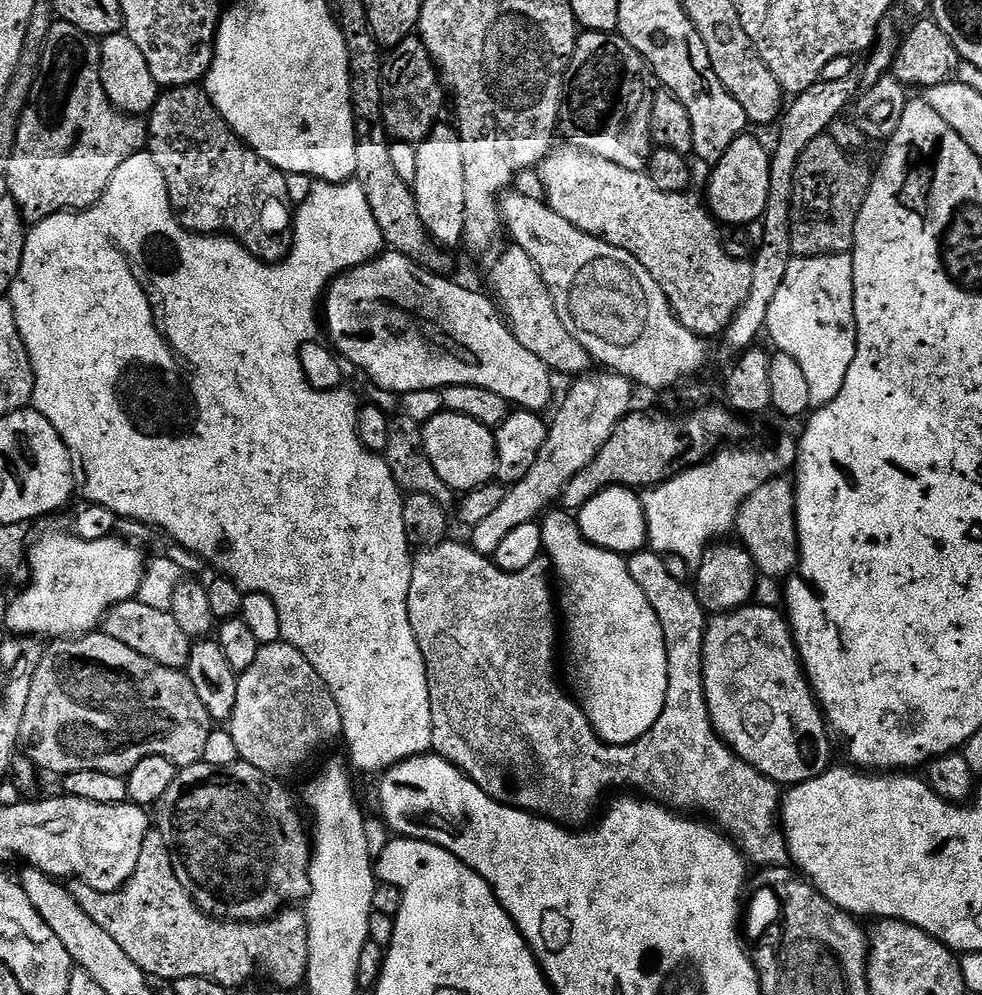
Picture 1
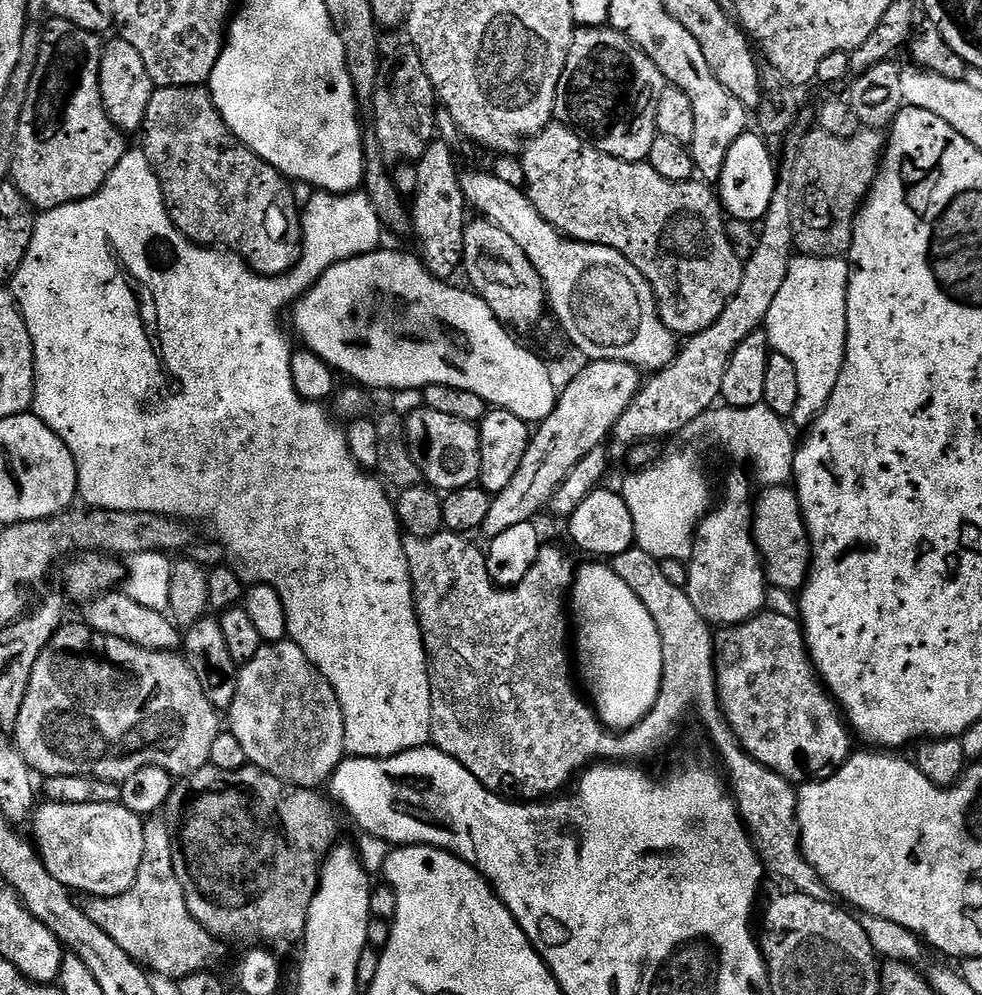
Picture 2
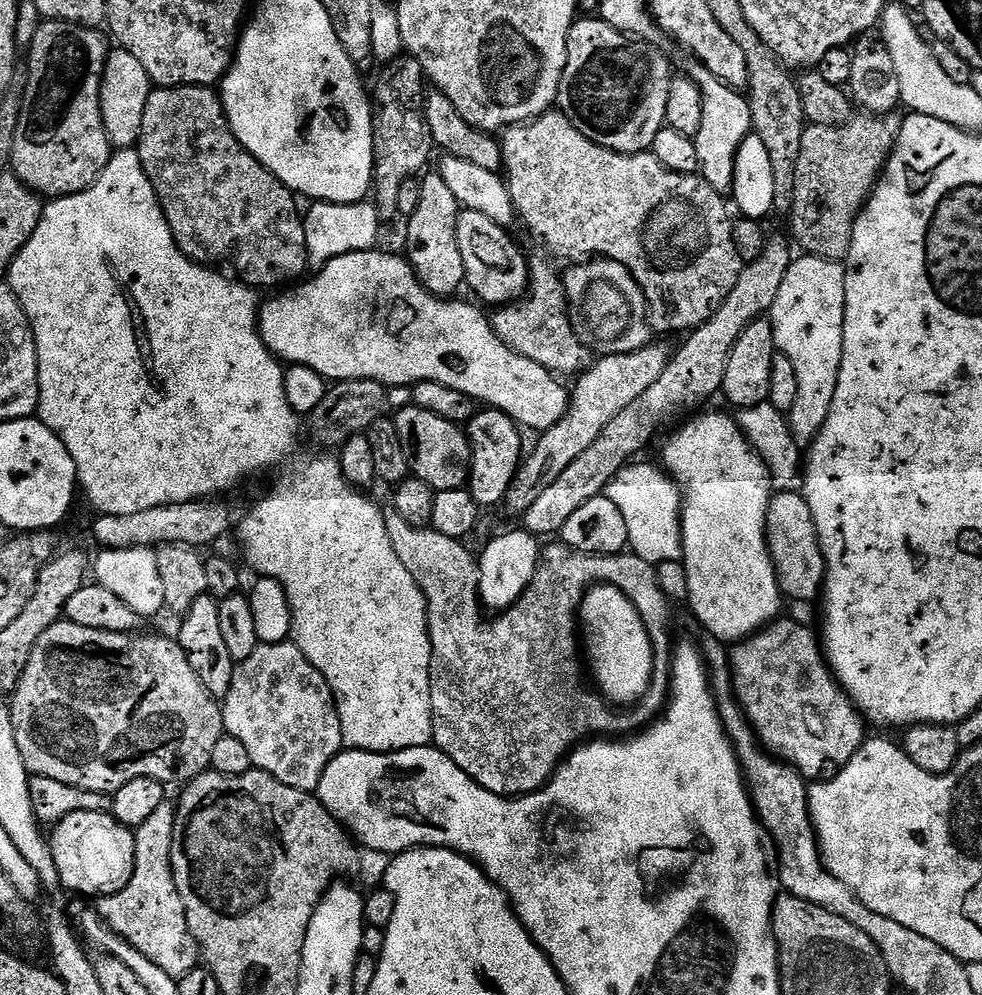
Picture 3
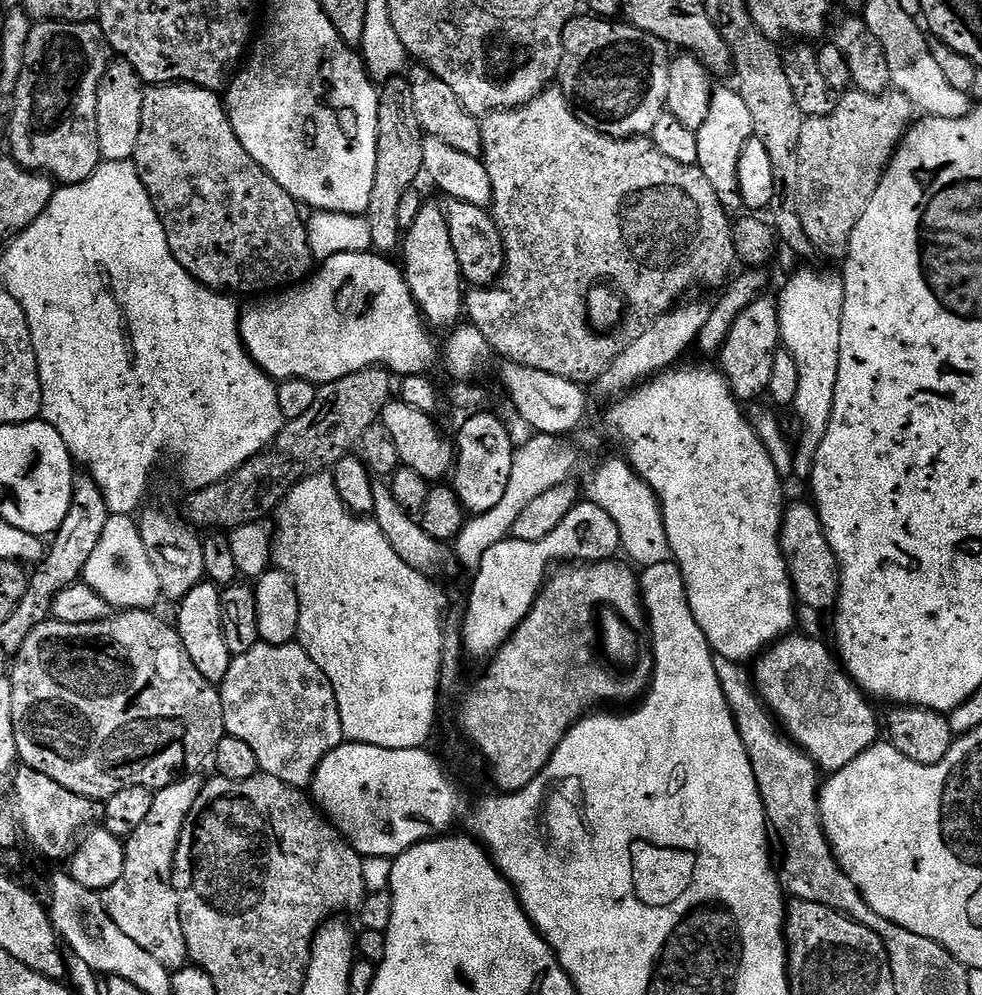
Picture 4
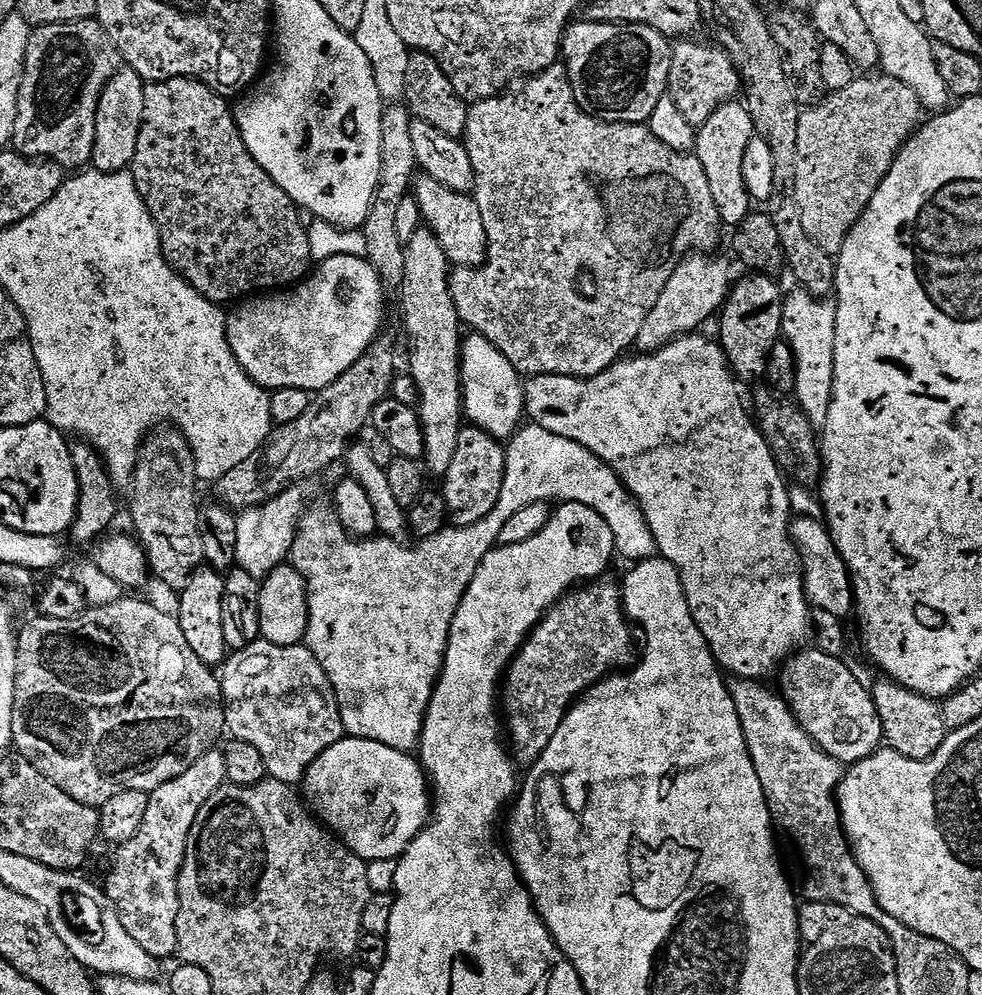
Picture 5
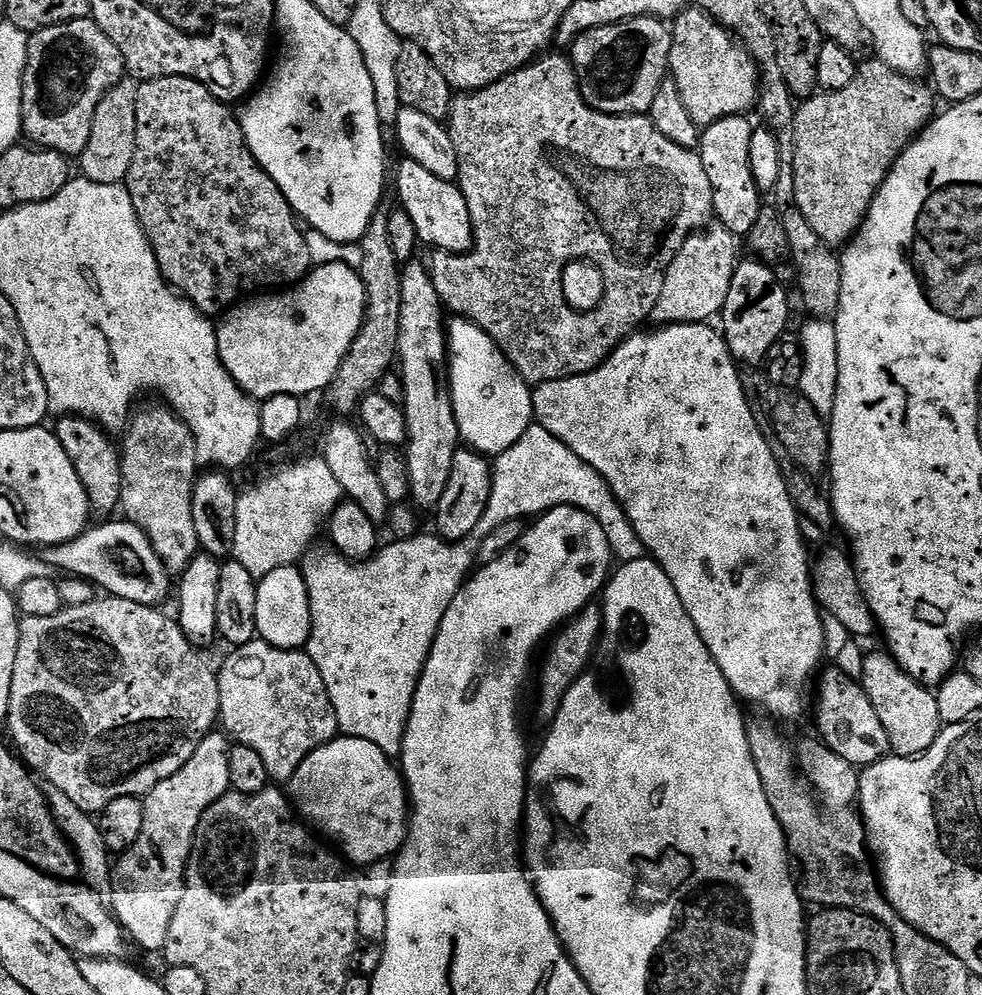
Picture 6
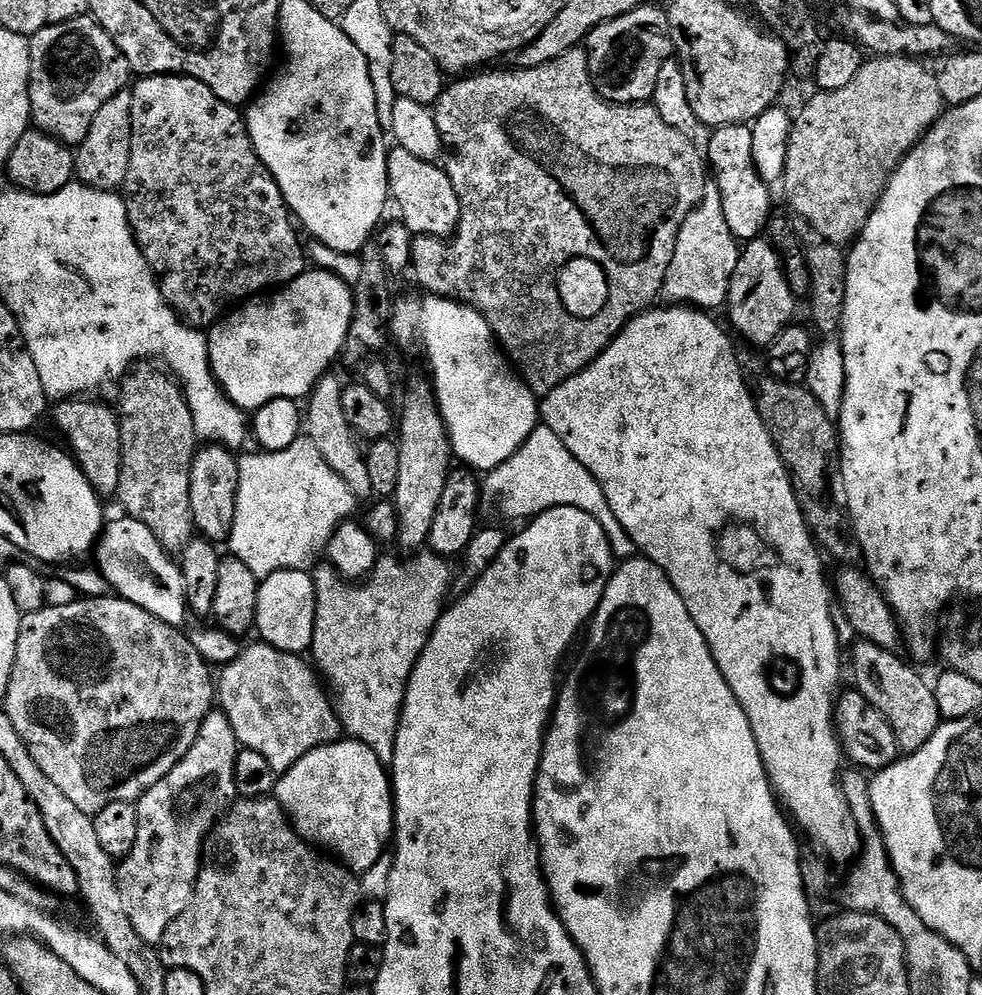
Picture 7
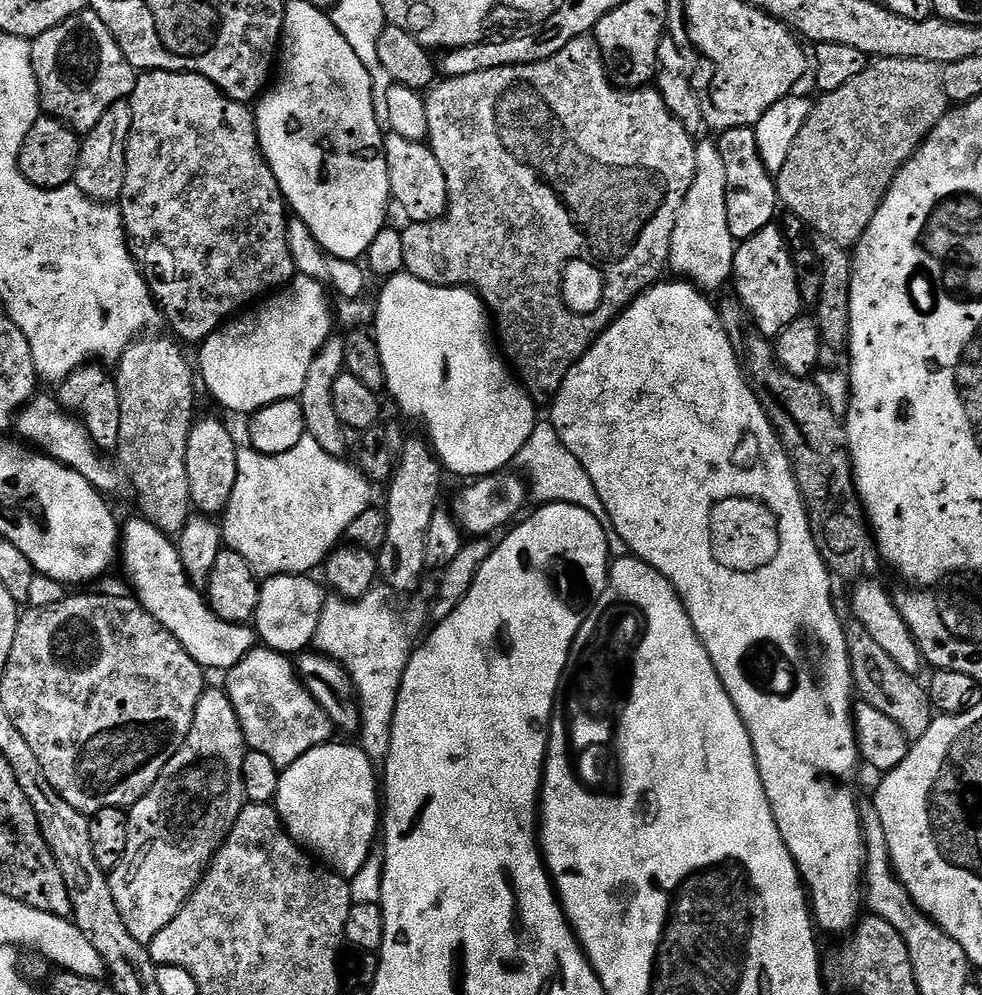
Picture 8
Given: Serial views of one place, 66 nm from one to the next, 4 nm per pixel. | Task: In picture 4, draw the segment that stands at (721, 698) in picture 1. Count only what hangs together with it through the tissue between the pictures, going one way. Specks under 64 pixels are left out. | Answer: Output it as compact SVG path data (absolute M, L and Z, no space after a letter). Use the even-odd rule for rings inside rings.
M789 634L780 637L774 644L768 645L759 656L755 657L754 683L760 699L776 718L776 723L786 733L797 748L809 756L816 767L831 774L850 766L858 754L862 754L871 744L877 743L882 728L876 725L876 712L871 708L869 697L861 692L860 687L848 677L840 663L837 653L820 640L812 636Z

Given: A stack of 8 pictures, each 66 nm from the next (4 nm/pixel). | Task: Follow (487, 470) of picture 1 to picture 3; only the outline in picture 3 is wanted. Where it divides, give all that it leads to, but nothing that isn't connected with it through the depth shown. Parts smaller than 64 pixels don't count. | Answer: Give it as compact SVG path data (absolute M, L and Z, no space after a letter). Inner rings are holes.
M415 406L399 409L394 419L398 430L398 442L402 442L402 454L406 454L411 475L417 476L437 492L467 485L468 471L472 468L472 447L467 431L461 425L446 418L438 418L438 414L430 414L430 410L422 410Z

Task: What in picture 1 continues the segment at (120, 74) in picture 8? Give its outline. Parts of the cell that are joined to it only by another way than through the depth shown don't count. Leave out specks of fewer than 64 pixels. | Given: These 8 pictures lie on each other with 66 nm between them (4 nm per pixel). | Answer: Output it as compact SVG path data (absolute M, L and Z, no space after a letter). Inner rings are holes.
M57 19L46 38L38 78L18 126L14 158L10 158L10 170L6 177L7 195L19 206L25 221L33 225L59 212L92 208L100 201L102 194L106 194L110 178L114 178L118 166L122 166L122 162L126 162L126 158L135 152L145 151L147 142L147 123L143 119L119 112L110 98L106 98L106 90L102 90L97 37L87 36L78 30L78 26L70 26L70 22Z

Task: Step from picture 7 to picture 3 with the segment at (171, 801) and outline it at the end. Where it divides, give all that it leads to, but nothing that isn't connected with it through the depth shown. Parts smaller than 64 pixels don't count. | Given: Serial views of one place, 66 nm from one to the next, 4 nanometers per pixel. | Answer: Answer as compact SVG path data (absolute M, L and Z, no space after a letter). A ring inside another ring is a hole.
M165 802L142 822L136 834L136 865L130 882L114 896L101 896L94 909L121 938L150 958L166 974L179 978L190 974L202 960L194 934L190 932L186 910L172 873L172 839L176 810Z

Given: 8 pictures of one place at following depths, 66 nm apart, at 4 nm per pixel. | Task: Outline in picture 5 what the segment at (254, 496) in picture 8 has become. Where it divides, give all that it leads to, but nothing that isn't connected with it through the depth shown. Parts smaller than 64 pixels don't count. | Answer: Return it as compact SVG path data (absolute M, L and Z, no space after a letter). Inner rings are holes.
M300 486L288 488L270 502L259 504L257 508L247 508L236 517L238 526L238 554L236 567L246 570L255 580L263 581L265 576L289 559L300 520L305 516L304 491Z

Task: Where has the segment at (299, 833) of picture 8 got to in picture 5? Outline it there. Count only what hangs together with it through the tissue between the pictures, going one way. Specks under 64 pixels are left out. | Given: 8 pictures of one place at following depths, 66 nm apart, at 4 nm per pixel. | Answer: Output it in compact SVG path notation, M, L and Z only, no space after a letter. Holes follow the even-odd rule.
M353 736L330 746L308 767L302 796L316 819L366 862L403 856L412 839L428 825L434 807L430 781L415 755Z

